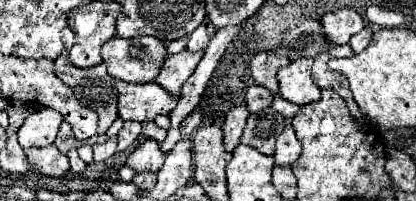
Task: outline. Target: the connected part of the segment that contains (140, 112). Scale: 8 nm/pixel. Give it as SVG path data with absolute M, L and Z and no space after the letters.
M117 80L119 92L119 118L123 120L139 120L151 122L161 114L169 114L175 106L179 96L167 92L159 84L129 84Z

